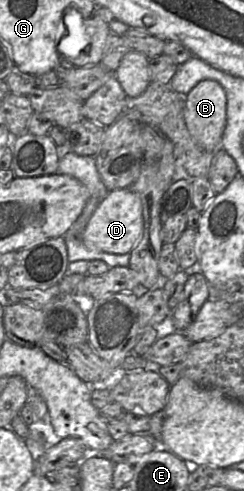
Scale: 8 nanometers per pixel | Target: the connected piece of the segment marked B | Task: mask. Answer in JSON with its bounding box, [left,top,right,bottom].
[184,80,226,152]

